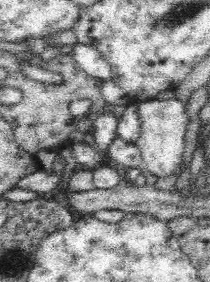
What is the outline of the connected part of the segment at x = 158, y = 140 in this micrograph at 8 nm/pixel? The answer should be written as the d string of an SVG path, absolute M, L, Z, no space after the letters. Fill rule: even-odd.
M176 97L138 102L137 105L139 105L139 118L141 118L141 136L136 145L142 156L144 170L162 180L173 176L181 167L185 152L186 129L190 122L186 105Z

